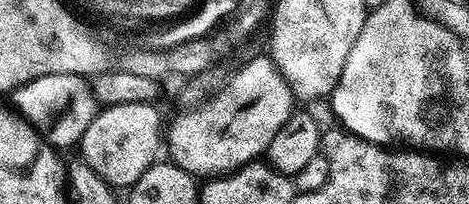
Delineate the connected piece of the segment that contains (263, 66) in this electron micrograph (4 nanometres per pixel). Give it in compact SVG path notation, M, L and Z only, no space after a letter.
M270 56L251 57L231 78L226 78L222 88L206 104L199 109L180 114L177 117L179 119L166 128L165 137L166 140L167 137L169 139L170 160L199 179L233 173L242 165L248 165L250 161L266 154L269 143L273 143L273 135L277 135L277 131L285 127L285 123L296 109L297 98Z

